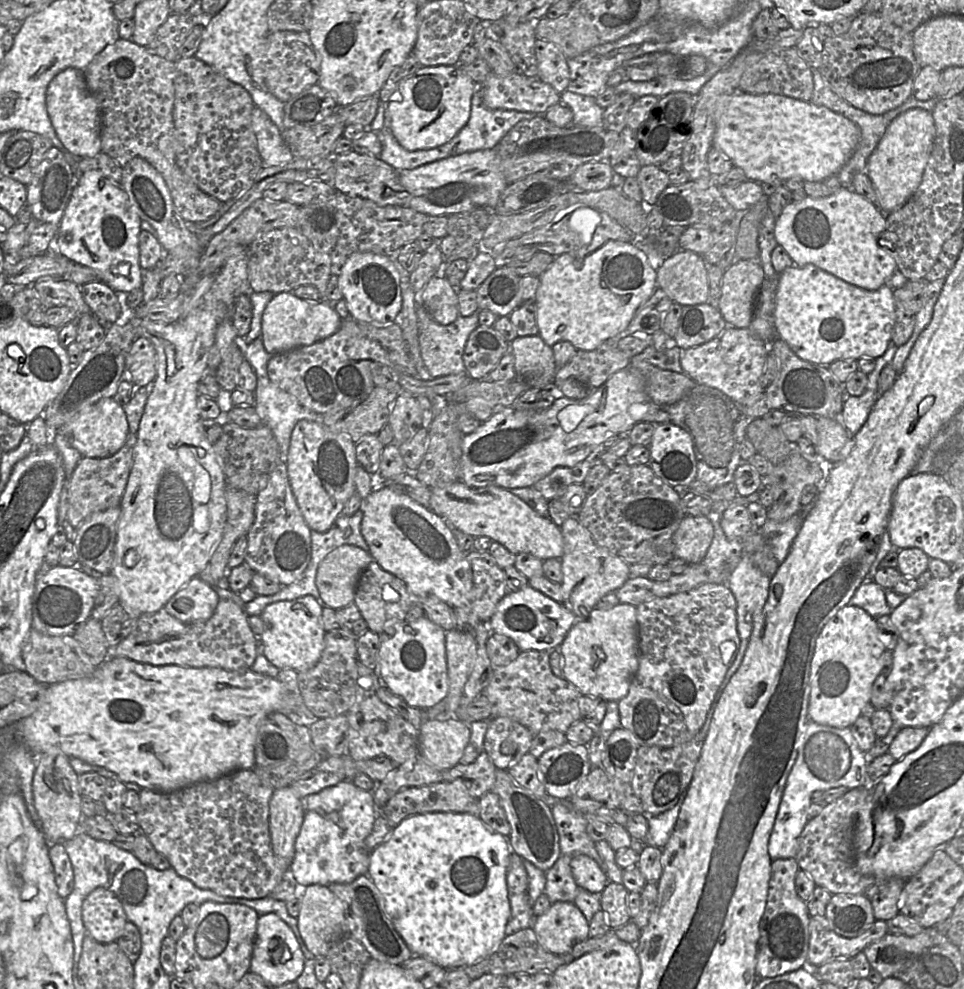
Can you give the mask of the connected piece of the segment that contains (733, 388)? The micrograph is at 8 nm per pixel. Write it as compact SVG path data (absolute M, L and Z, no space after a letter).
M725 327L712 340L682 351L683 373L696 384L715 388L729 395L736 405L752 405L764 392L761 375L767 357L766 343L747 328Z

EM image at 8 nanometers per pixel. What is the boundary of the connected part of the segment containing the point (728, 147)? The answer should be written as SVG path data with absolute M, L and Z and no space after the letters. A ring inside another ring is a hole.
M736 90L729 97L729 102L726 104L724 112L718 121L713 137L713 145L722 150L725 155L731 159L734 166L742 168L747 176L747 179L751 181L763 183L771 180L786 181L791 178L797 178L805 182L817 182L833 175L838 175L839 170L849 161L853 152L857 148L860 139L861 130L853 121L825 106L816 105L811 101L802 101L785 95L755 94Z

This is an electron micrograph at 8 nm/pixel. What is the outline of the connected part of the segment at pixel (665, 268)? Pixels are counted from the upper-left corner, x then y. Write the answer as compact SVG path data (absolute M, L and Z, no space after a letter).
M680 249L657 269L656 285L673 303L682 306L707 303L707 269L701 255Z

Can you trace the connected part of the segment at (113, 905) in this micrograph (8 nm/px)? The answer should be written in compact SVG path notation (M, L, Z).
M96 888L84 899L82 920L87 935L102 944L115 942L128 921L119 899L105 888Z

